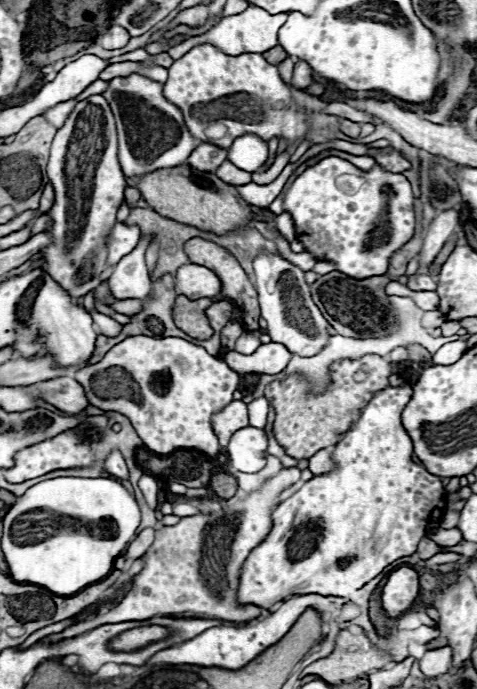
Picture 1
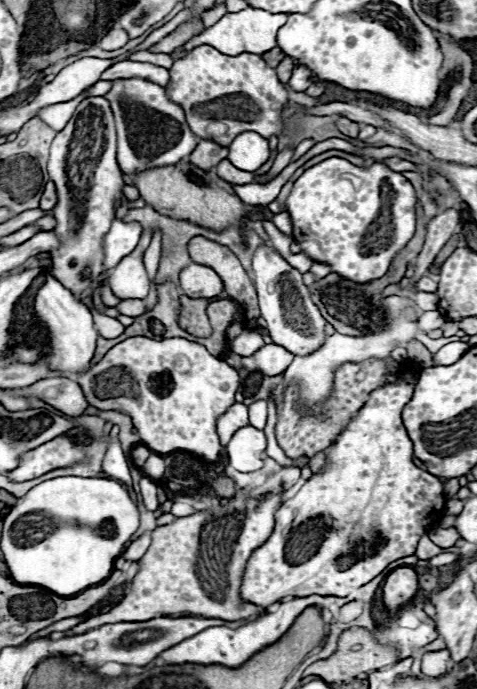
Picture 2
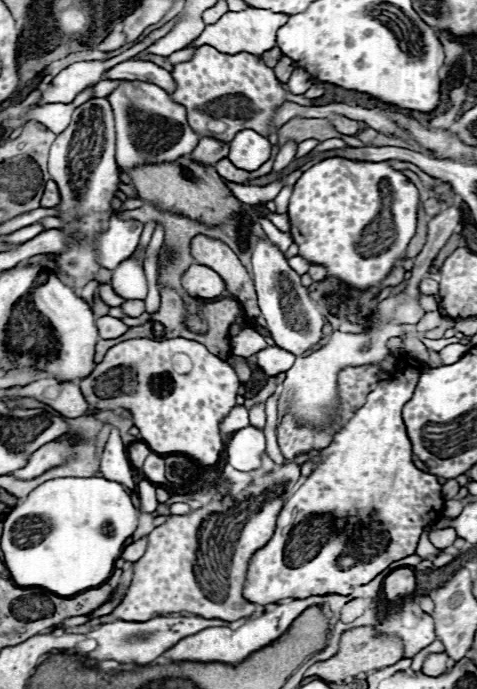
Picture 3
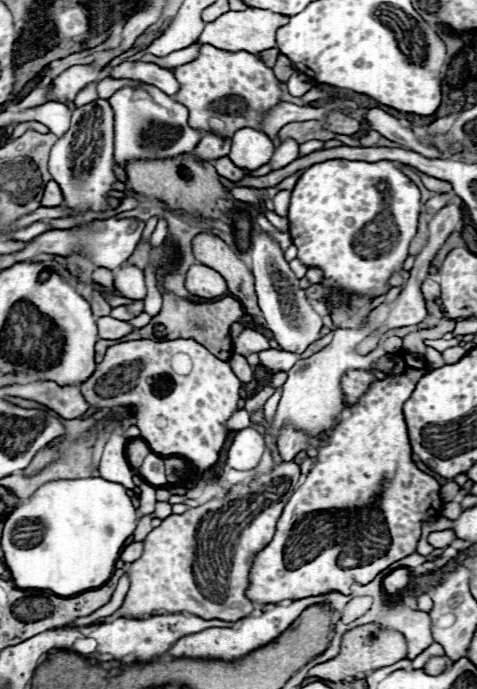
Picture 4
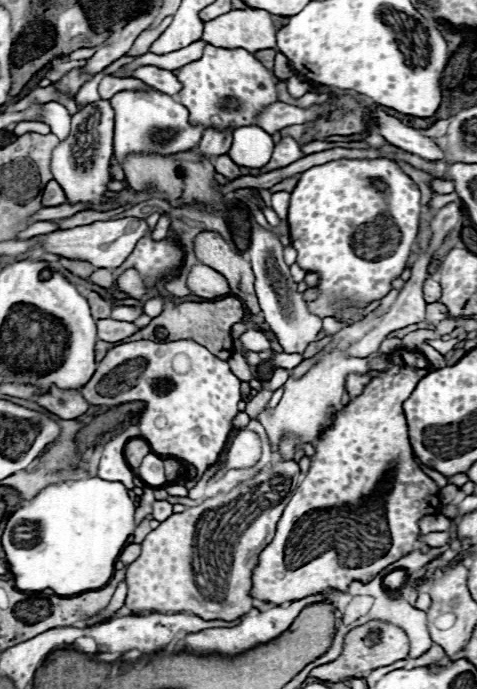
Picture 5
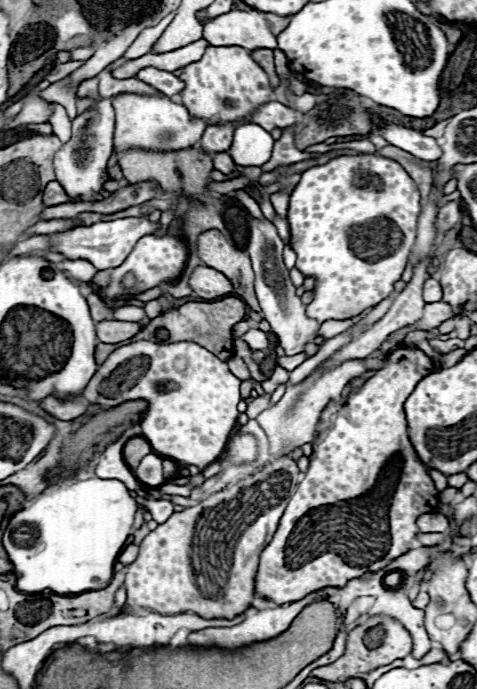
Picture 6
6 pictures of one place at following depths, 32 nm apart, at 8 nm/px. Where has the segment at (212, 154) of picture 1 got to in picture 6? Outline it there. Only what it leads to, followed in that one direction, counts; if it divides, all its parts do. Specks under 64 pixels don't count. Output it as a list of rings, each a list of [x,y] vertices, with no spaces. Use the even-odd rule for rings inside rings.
[[[230,122],[230,124],[224,124],[224,126],[208,126],[202,134],[200,148],[204,148],[204,152],[208,152],[208,154],[228,152],[236,126],[238,126],[236,122]]]

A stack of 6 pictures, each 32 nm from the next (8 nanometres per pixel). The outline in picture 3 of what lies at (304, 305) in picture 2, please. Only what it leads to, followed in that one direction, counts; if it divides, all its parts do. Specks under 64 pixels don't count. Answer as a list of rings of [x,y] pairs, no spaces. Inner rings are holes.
[[[260,240],[252,254],[252,270],[258,292],[258,304],[262,316],[268,322],[266,328],[270,328],[270,336],[274,338],[274,342],[296,356],[302,356],[304,352],[314,348],[324,338],[324,316],[316,310],[314,302],[308,296],[308,290],[300,282],[300,276],[288,266],[282,252],[268,240]]]

